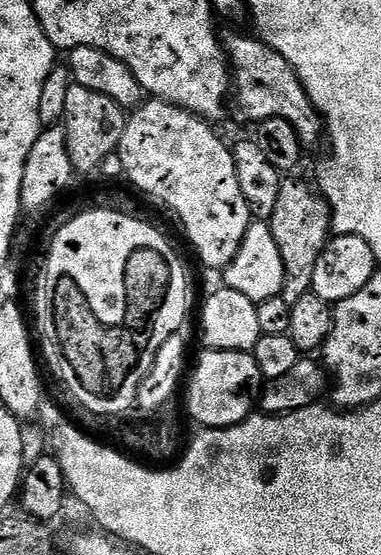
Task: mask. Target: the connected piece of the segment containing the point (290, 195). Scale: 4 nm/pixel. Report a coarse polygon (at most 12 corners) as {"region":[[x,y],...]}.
{"region":[[288,176],[270,219],[287,302],[311,291],[332,210]]}

